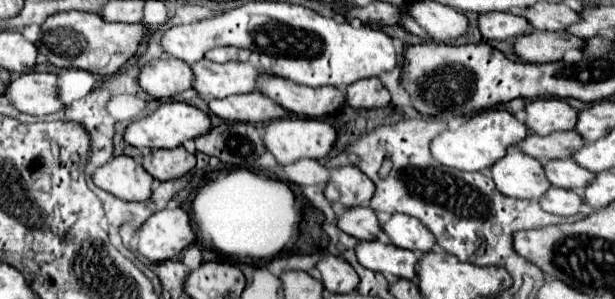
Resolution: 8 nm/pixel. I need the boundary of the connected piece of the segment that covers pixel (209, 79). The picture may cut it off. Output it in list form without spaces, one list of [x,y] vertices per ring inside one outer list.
[[[202,59],[192,65],[196,75],[196,91],[204,95],[214,97],[228,97],[238,93],[254,93],[258,77],[262,77],[266,71],[258,69],[252,63],[212,63],[208,59]]]

